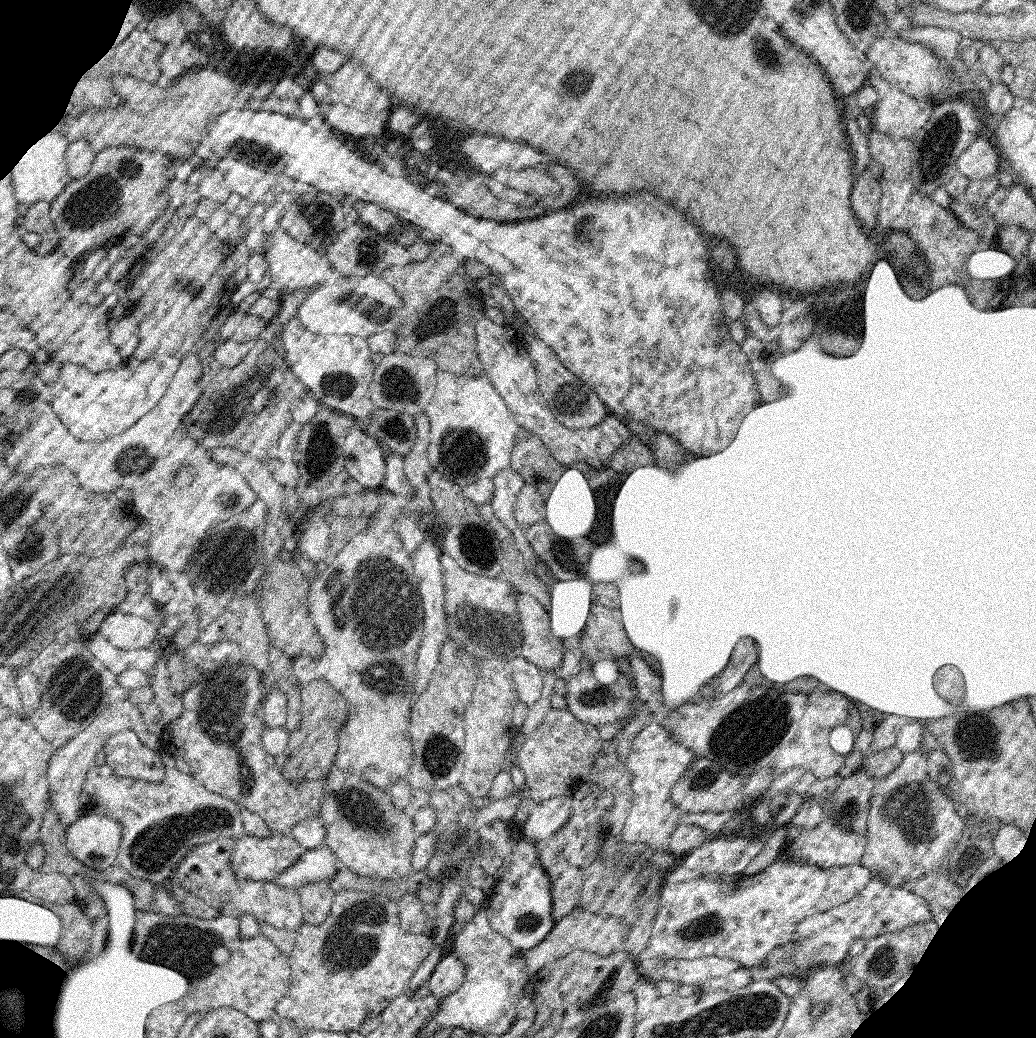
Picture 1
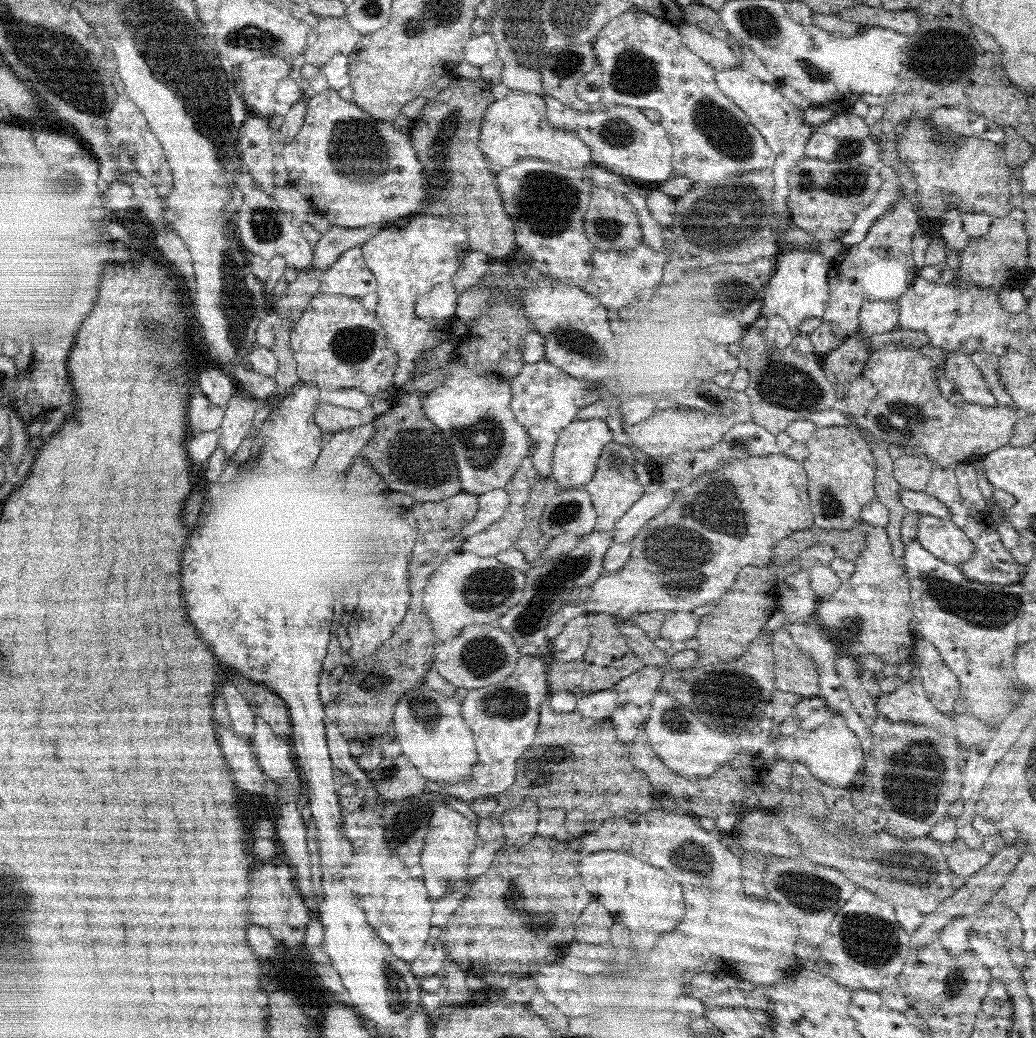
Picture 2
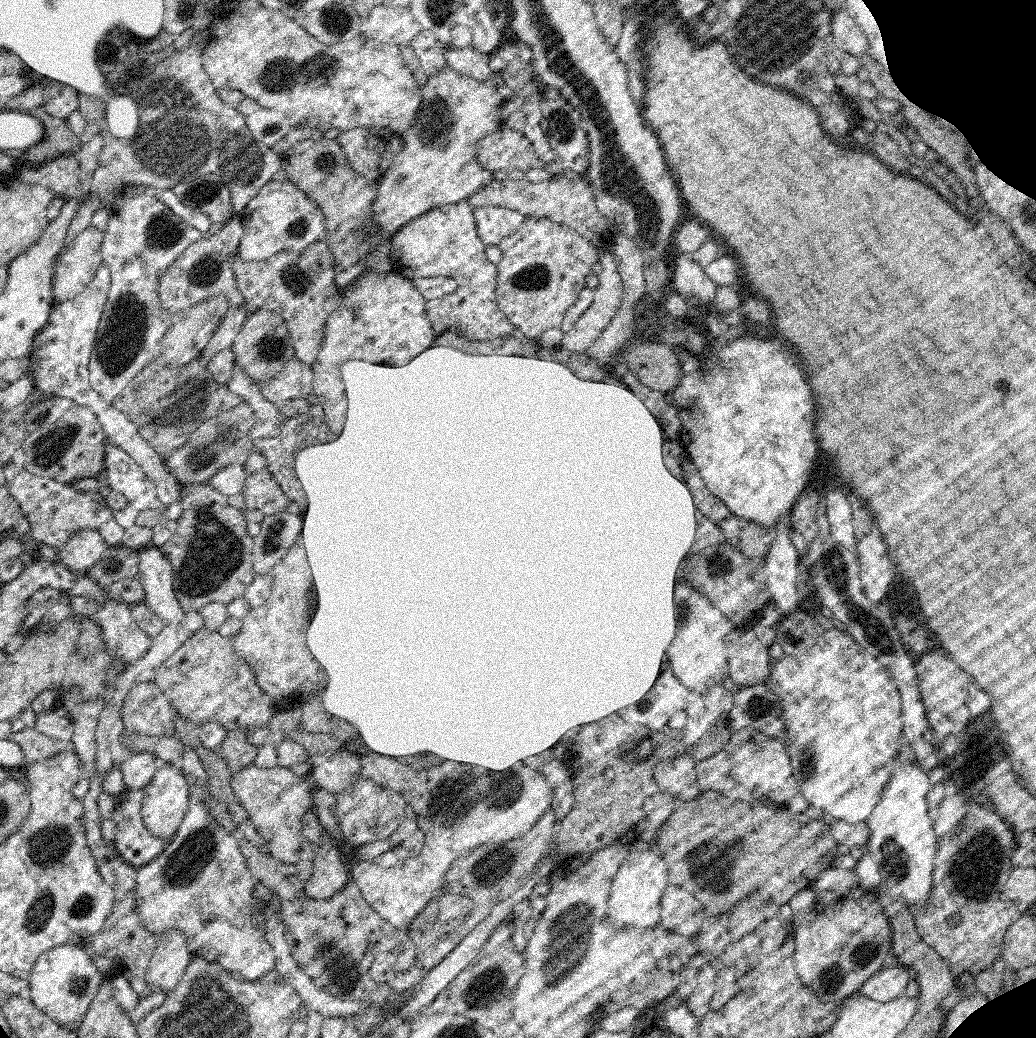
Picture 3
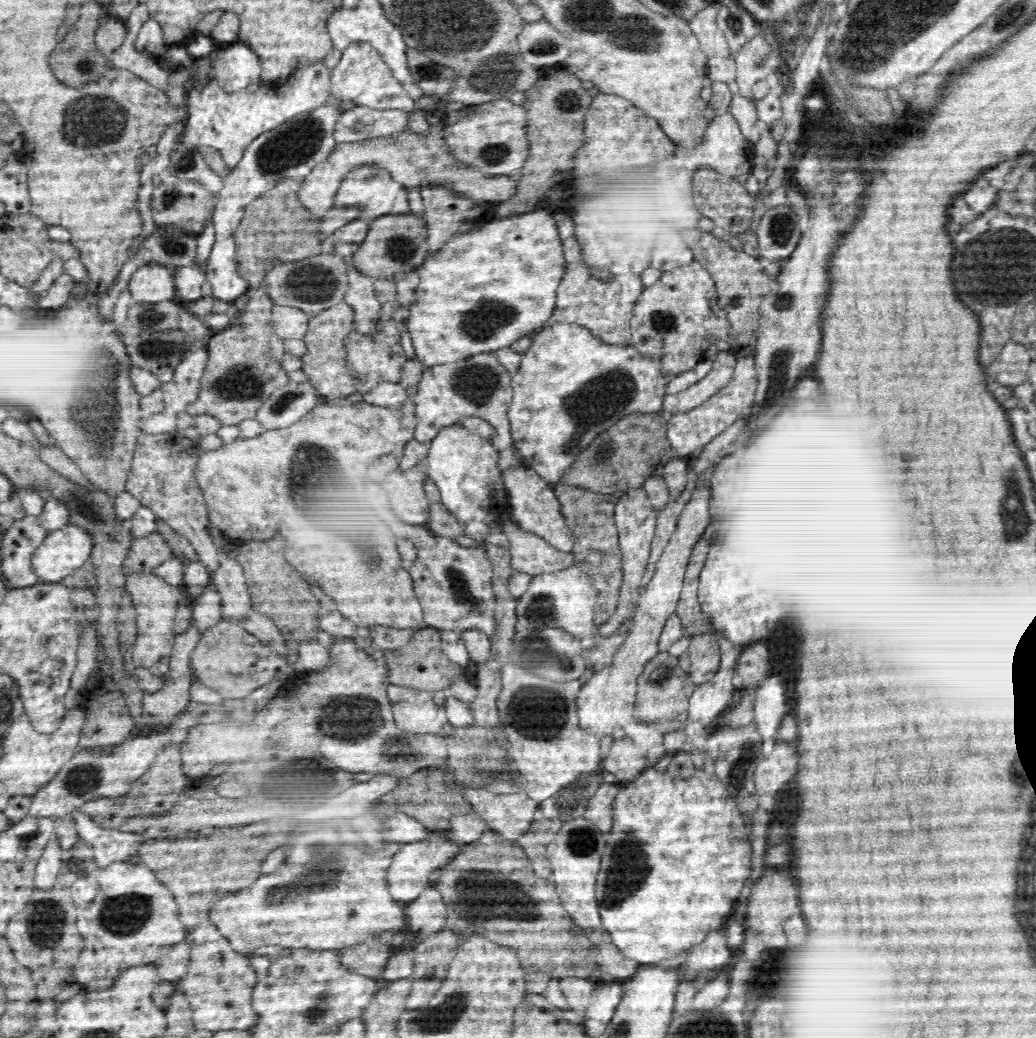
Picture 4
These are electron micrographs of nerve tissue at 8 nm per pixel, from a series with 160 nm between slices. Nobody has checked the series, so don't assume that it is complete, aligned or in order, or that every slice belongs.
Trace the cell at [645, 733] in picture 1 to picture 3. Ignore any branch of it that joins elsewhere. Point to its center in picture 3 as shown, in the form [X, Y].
[296, 381]

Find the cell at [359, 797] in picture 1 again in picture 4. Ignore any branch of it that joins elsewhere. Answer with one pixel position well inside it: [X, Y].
[162, 479]

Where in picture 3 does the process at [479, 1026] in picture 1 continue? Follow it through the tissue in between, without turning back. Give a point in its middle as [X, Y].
[56, 512]

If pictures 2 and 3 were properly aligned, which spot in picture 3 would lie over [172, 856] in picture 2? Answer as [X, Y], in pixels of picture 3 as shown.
[998, 587]

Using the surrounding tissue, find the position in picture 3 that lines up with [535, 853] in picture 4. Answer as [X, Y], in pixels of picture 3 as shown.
[722, 786]

